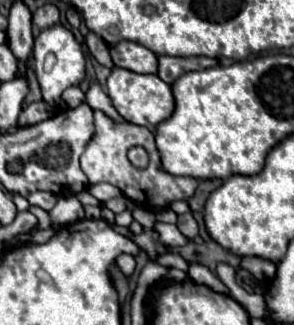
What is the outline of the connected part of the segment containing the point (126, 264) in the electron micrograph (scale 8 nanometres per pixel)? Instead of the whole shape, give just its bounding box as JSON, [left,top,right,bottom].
[117,255,135,279]

